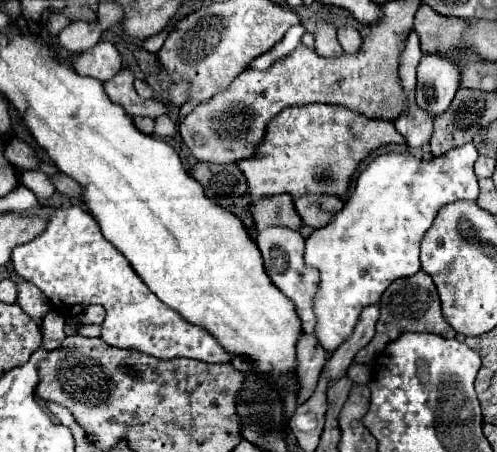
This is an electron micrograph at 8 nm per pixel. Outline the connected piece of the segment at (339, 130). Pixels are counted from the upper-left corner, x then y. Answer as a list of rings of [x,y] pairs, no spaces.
[[[309,104],[309,106],[297,106],[297,108],[285,108],[279,116],[275,116],[267,124],[267,134],[263,142],[259,144],[257,152],[249,160],[237,162],[241,172],[245,174],[249,182],[249,194],[255,198],[261,196],[275,196],[275,194],[291,194],[293,198],[299,198],[303,194],[335,194],[343,196],[347,192],[349,180],[359,166],[359,162],[381,144],[399,144],[403,142],[403,136],[395,130],[393,122],[387,120],[371,120],[357,112],[351,112],[343,106],[333,104]]]

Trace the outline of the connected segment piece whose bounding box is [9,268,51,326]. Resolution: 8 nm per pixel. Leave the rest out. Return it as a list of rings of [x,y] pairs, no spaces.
[[[9,268],[9,278],[13,278],[13,280],[17,282],[17,286],[19,286],[17,304],[23,308],[25,314],[29,314],[29,316],[41,326],[43,316],[45,316],[47,312],[51,312],[49,300],[45,300],[45,294],[43,294],[37,286],[33,286],[33,284],[25,282],[23,278],[19,278],[19,276],[13,272],[13,268]]]

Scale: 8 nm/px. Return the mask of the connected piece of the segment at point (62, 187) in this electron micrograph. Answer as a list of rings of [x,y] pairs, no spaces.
[[[57,174],[57,176],[53,176],[51,178],[51,182],[55,184],[55,188],[59,190],[59,192],[63,192],[65,196],[69,196],[69,198],[83,198],[83,188],[81,188],[81,184],[77,184],[73,178],[69,178],[69,176],[65,176],[65,174]]]

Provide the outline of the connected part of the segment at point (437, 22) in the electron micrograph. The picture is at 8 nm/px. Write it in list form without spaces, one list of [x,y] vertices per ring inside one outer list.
[[[419,6],[415,14],[415,32],[421,38],[423,52],[455,52],[461,46],[461,32],[467,22],[447,18],[433,12],[429,6]]]

